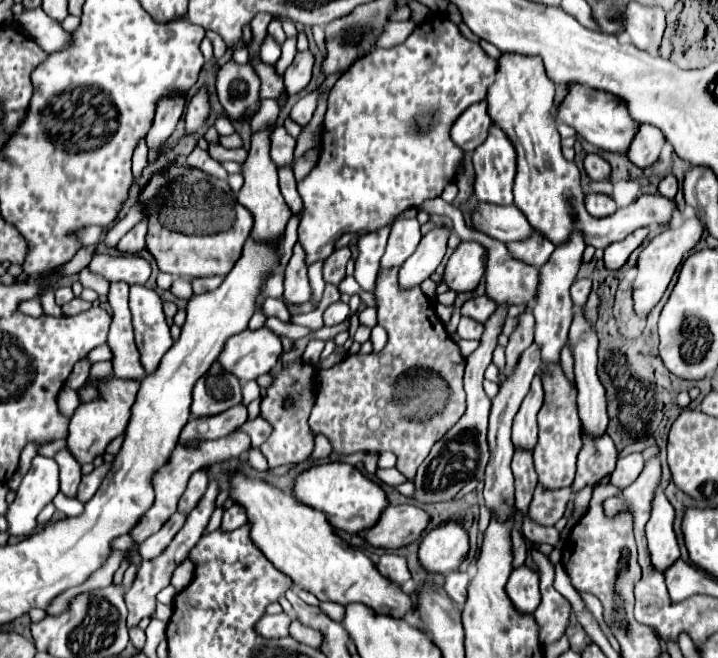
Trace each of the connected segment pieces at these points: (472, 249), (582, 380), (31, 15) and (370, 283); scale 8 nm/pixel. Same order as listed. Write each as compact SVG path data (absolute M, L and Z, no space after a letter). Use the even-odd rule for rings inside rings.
M462 241L446 263L442 283L454 293L474 291L484 275L484 247L476 241Z
M576 311L572 327L570 327L570 349L574 353L574 373L576 373L576 387L578 387L578 409L580 409L580 419L582 425L588 433L592 435L602 435L608 425L608 415L606 415L606 397L604 397L604 387L596 375L596 349L598 349L598 339L594 327L582 317L582 311Z
M40 7L26 11L20 17L14 17L8 21L10 25L20 25L44 51L58 51L58 49L66 49L66 45L70 45L70 37L72 33L66 31L58 21L50 19Z
M392 223L386 225L386 229L378 229L378 233L364 235L358 241L360 255L358 255L358 261L356 261L354 279L368 293L374 291L374 281L376 281L376 275L378 275L378 269L380 269L380 259L384 255L390 229L392 229Z

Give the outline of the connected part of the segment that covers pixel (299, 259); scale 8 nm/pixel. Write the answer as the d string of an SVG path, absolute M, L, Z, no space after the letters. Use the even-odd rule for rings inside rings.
M296 243L294 255L284 269L284 299L290 303L306 303L310 299L310 285L304 265L304 249Z

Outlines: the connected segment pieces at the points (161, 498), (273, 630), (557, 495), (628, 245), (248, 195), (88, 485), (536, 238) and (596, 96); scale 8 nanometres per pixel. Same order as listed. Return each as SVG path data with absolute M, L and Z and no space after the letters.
M232 433L228 437L222 437L222 439L214 439L214 441L202 441L194 447L176 447L170 461L154 475L154 493L156 493L156 501L154 505L150 507L150 511L142 517L142 521L130 531L129 535L140 544L150 535L154 535L156 531L160 531L160 527L168 521L168 517L172 513L176 513L178 509L178 501L186 489L186 483L190 479L190 475L194 471L198 471L200 467L204 465L212 465L212 463L224 463L224 461L230 461L230 459L236 459L240 457L242 451L246 451L250 447L250 437L246 433Z
M288 613L266 615L256 625L256 631L266 639L280 639L280 637L288 637L290 623L292 623L292 615L288 615Z
M570 487L566 489L556 489L556 491L546 491L546 489L536 489L534 499L528 507L528 517L542 527L554 527L554 523L564 515L566 503L570 501L572 491Z
M636 229L634 233L630 233L626 239L622 239L620 243L612 243L604 249L604 265L608 269L620 269L626 259L630 257L630 253L648 237L650 229Z
M276 123L268 125L262 131L256 131L252 135L252 147L248 151L248 159L244 163L244 187L238 193L238 203L244 205L252 217L254 217L254 227L252 227L252 237L266 241L266 239L276 239L282 235L288 219L292 217L290 207L286 205L280 187L278 187L278 173L276 173L276 165L270 157L270 135L274 131Z
M104 463L102 467L96 467L90 475L82 477L82 483L80 483L80 489L78 489L78 499L80 501L88 501L96 493L96 489L98 489L98 485L104 479L104 475L106 475L108 469L110 469L110 465Z
M534 233L530 239L526 241L514 241L506 245L510 249L512 257L518 257L518 261L532 265L536 269L540 269L542 265L546 265L546 261L550 259L552 251L556 249L546 237L542 237L540 233Z
M574 85L570 87L570 93L566 95L564 103L558 107L558 119L568 123L578 131L580 137L584 137L588 143L616 153L626 153L630 147L630 141L634 139L634 133L638 133L638 121L634 121L626 109L626 101L614 97L606 91L596 91L586 85Z

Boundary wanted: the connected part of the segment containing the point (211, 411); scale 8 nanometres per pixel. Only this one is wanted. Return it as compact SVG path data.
M212 367L204 377L198 379L192 393L192 415L208 417L222 413L242 401L240 383L234 375Z

